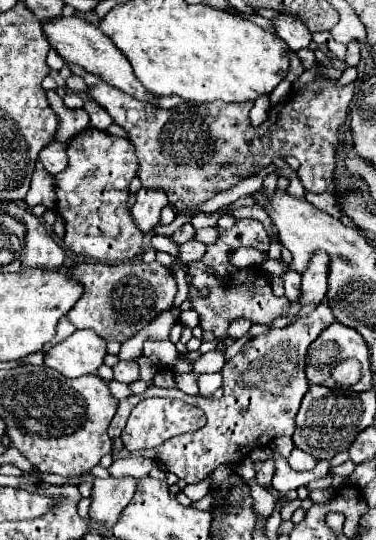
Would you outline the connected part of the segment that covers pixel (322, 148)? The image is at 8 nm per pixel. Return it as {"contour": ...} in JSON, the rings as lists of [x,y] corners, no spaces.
{"contour":[[[320,65],[306,69],[292,83],[290,95],[284,101],[272,105],[268,111],[268,119],[258,127],[254,127],[248,119],[248,111],[252,109],[254,103],[200,103],[200,105],[184,103],[172,109],[160,109],[160,107],[150,107],[148,103],[142,103],[106,83],[90,87],[90,95],[96,99],[100,107],[108,111],[108,115],[114,119],[116,125],[128,131],[130,141],[136,147],[136,157],[140,165],[138,177],[142,185],[164,191],[174,211],[188,215],[192,209],[204,205],[220,191],[226,191],[234,187],[238,181],[242,181],[244,177],[256,175],[262,169],[270,167],[276,157],[296,157],[300,161],[300,181],[304,189],[312,193],[324,193],[328,185],[334,181],[332,173],[336,167],[338,133],[348,117],[348,107],[354,97],[356,85],[358,81],[352,81],[348,85],[338,85],[338,79],[322,77]]]}

